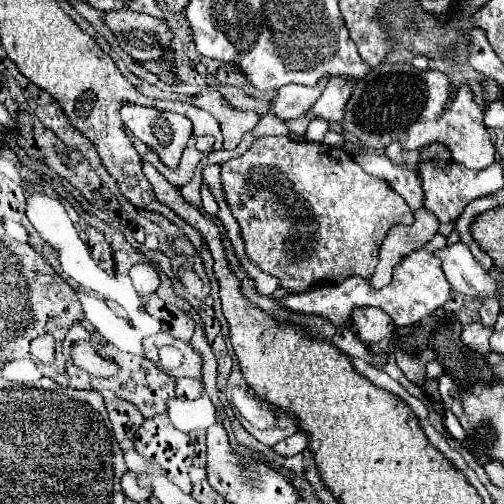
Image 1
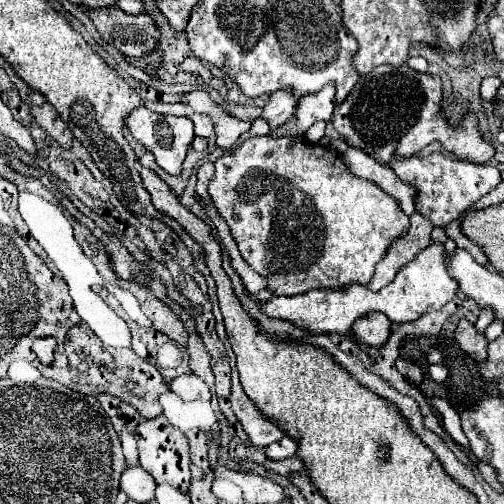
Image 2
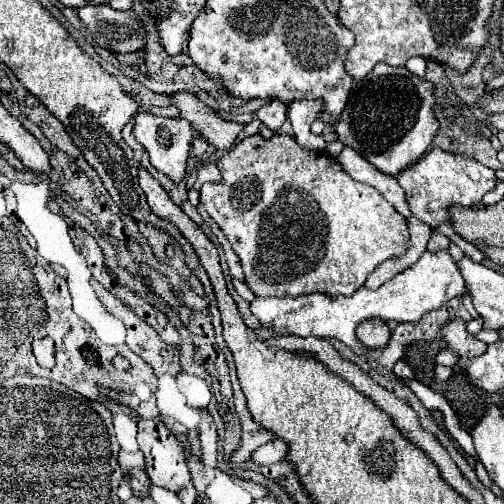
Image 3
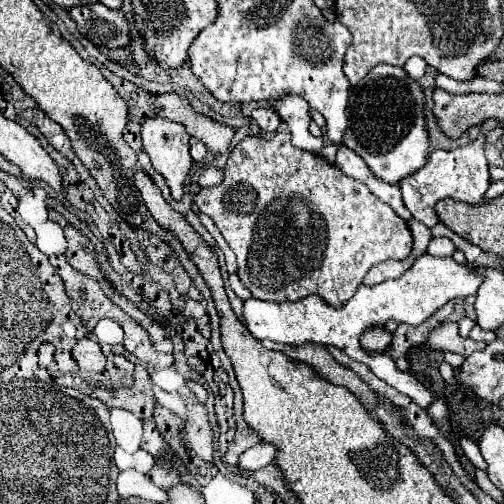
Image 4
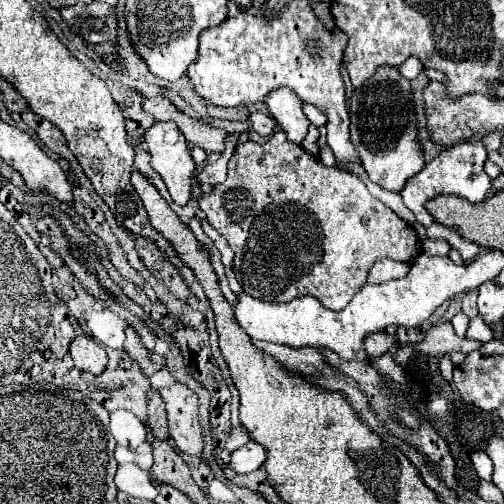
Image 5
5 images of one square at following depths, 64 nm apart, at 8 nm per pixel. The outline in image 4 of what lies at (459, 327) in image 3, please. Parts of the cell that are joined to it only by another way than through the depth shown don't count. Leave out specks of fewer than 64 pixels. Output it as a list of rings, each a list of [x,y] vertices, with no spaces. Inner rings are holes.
[[[444,322],[436,330],[432,330],[428,338],[428,346],[434,350],[442,350],[442,352],[456,352],[468,358],[470,354],[482,350],[486,344],[476,342],[472,338],[462,338],[458,334],[458,322]]]

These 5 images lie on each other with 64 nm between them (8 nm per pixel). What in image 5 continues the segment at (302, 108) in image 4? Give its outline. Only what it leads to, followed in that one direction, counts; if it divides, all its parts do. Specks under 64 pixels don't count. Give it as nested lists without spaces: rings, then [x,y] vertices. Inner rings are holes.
[[[278,88],[264,102],[266,102],[270,114],[276,118],[276,122],[288,134],[288,140],[292,144],[302,146],[302,142],[306,138],[306,126],[310,124],[302,110],[302,100],[292,90]]]

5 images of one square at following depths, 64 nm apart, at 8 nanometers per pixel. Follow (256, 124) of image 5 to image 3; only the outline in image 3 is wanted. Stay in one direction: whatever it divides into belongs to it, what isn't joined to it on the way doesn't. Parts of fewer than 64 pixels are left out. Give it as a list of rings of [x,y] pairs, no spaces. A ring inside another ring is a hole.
[[[270,100],[268,104],[264,104],[256,116],[262,120],[264,126],[268,126],[270,130],[278,130],[286,118],[288,118],[288,104],[282,100]]]

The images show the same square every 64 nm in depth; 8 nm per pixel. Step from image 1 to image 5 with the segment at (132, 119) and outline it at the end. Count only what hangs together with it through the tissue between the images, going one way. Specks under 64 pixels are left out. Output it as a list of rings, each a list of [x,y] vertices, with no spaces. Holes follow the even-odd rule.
[[[154,122],[144,134],[144,144],[146,144],[146,150],[152,156],[152,168],[166,182],[172,200],[176,204],[184,206],[190,198],[190,178],[194,176],[194,168],[196,168],[196,164],[190,156],[190,148],[186,144],[184,134],[180,134],[180,128],[176,128],[176,124],[172,124],[172,122]]]

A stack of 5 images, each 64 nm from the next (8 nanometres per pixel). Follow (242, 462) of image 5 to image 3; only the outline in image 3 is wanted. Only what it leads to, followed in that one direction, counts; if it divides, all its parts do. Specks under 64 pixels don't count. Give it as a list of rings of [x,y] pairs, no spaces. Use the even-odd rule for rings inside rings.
[[[272,440],[272,442],[268,442],[268,444],[264,444],[264,446],[260,446],[256,452],[252,452],[252,460],[256,462],[256,464],[266,464],[266,466],[270,466],[270,464],[274,464],[274,462],[280,462],[280,460],[284,460],[288,456],[288,444],[284,442],[284,440]]]

